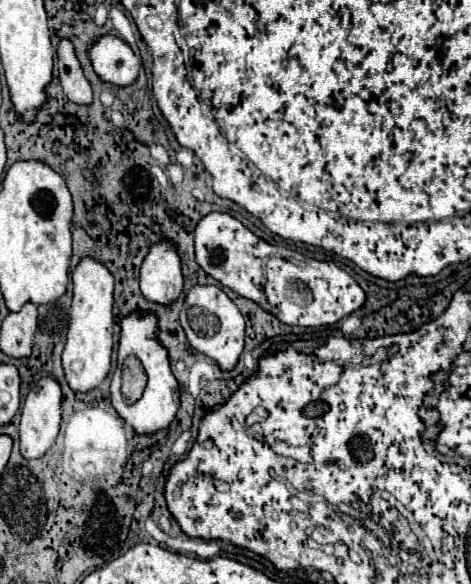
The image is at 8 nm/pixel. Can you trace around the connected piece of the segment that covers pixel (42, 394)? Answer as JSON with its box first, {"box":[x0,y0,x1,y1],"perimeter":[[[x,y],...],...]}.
{"box":[21,378,61,458],"perimeter":[[[43,378],[35,384],[25,400],[21,414],[21,456],[41,458],[55,442],[61,422],[61,388],[53,378]]]}

